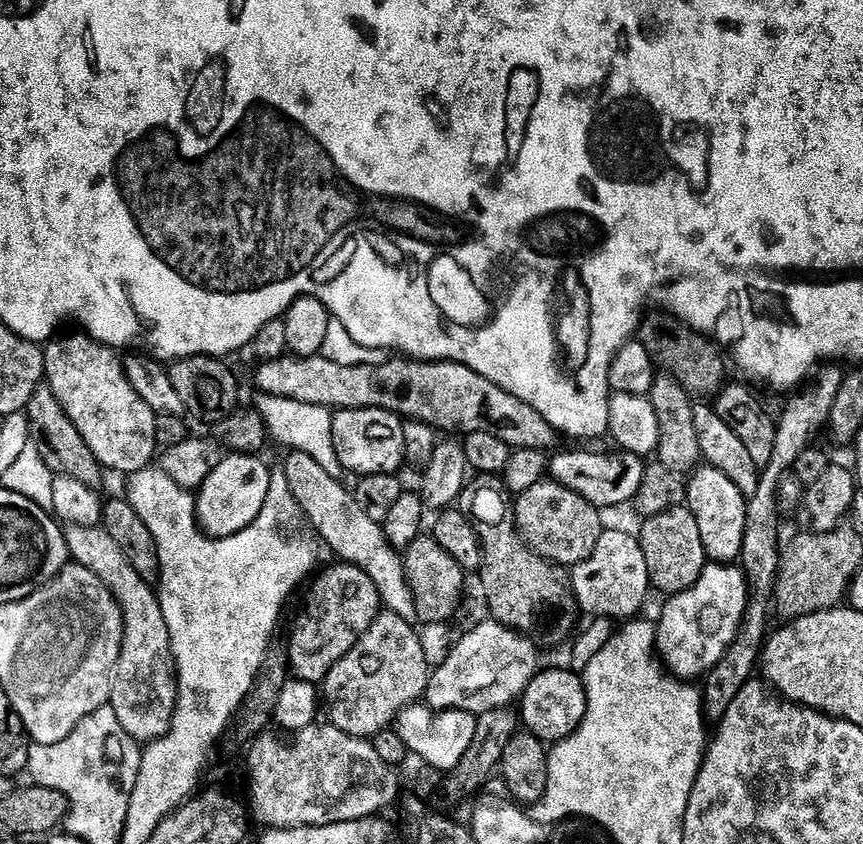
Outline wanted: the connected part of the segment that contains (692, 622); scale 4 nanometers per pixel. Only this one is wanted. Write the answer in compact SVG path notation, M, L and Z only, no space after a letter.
M708 562L701 577L685 592L677 592L664 608L660 616L660 625L654 637L655 651L662 661L663 667L681 676L684 680L703 677L726 654L726 650L734 642L736 631L744 621L744 611L748 608L748 582L743 571L731 563Z

